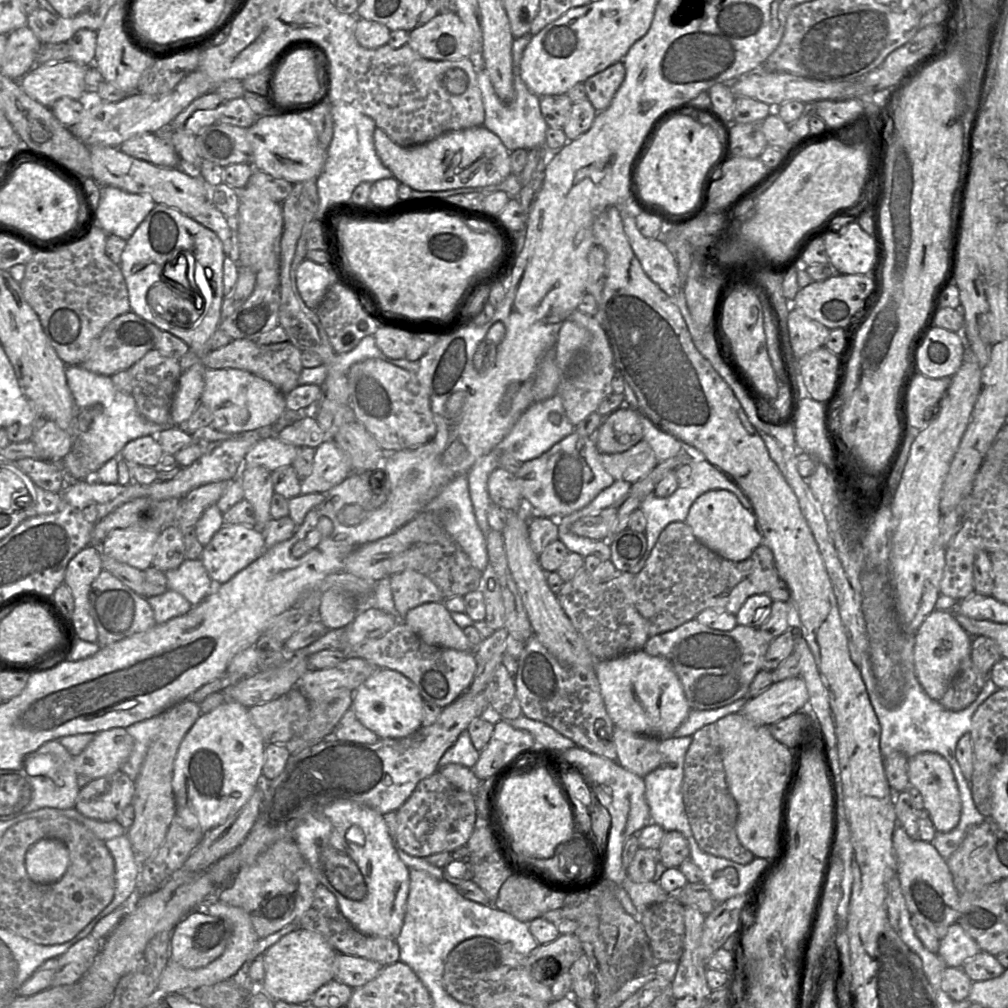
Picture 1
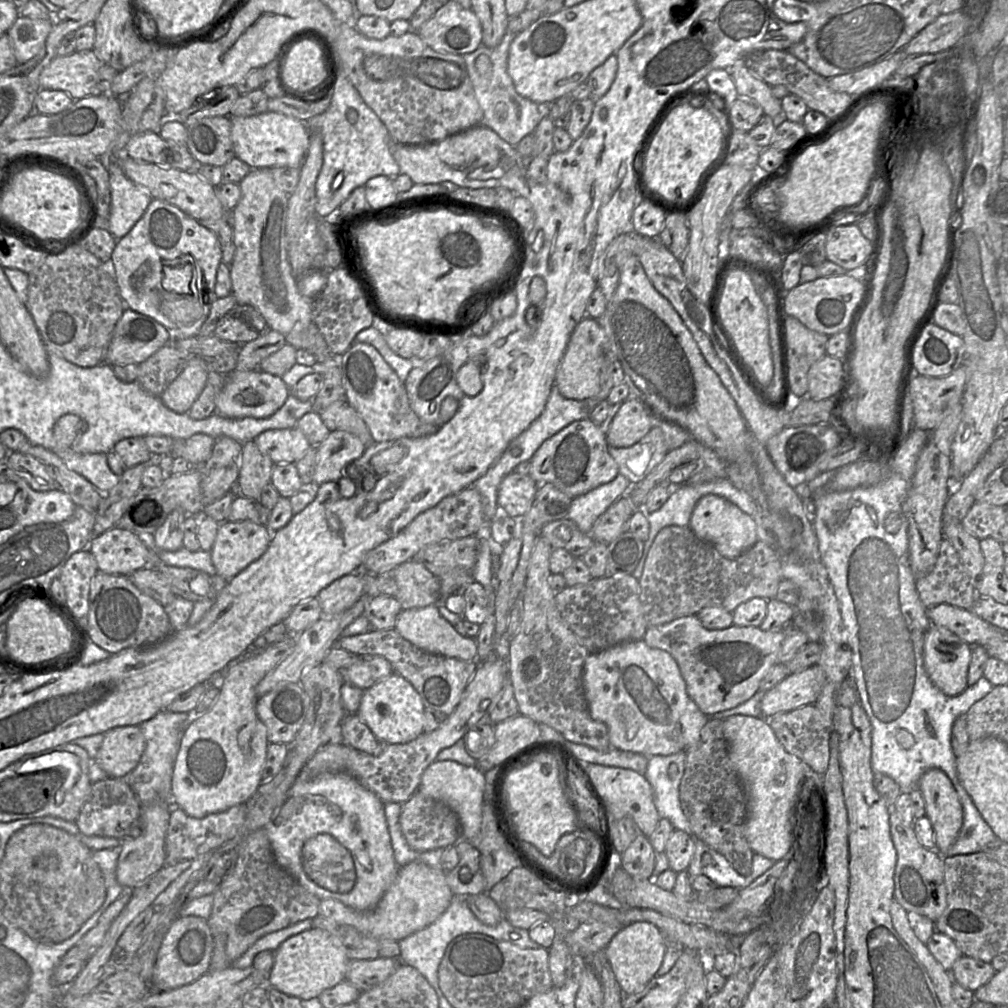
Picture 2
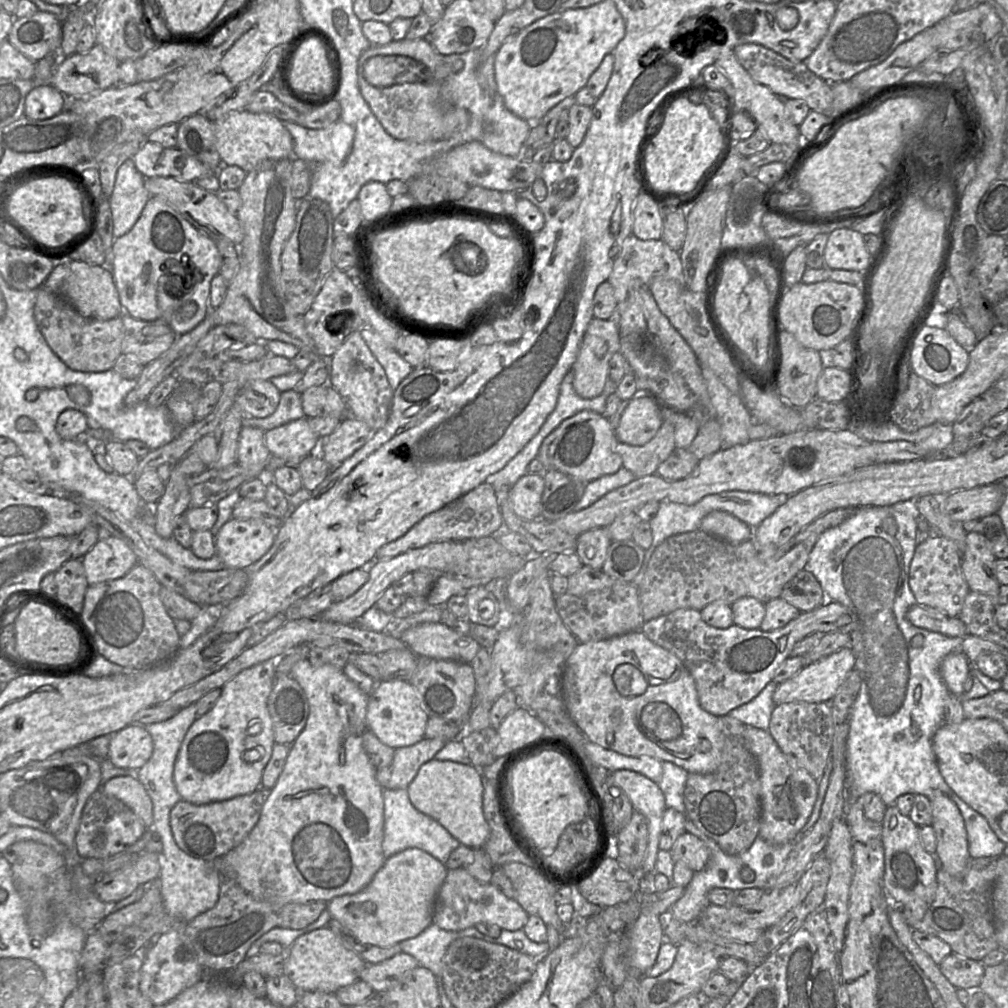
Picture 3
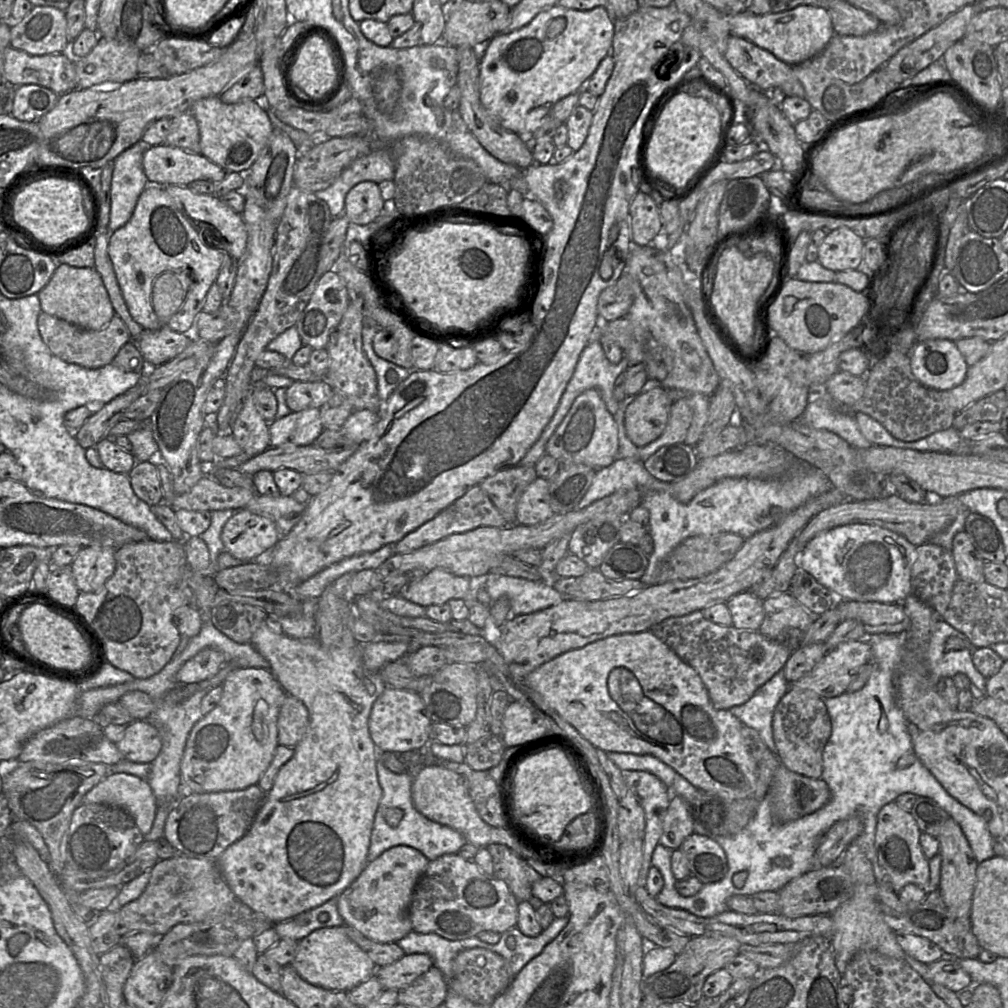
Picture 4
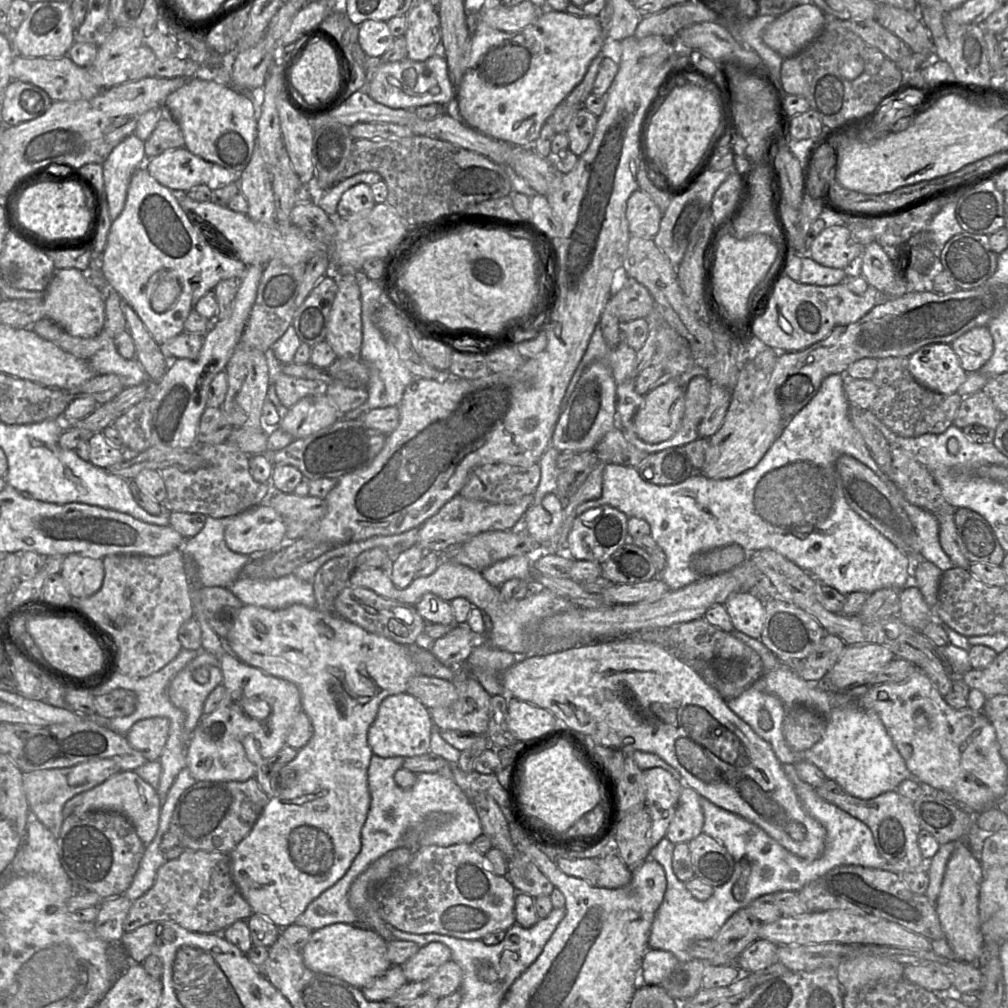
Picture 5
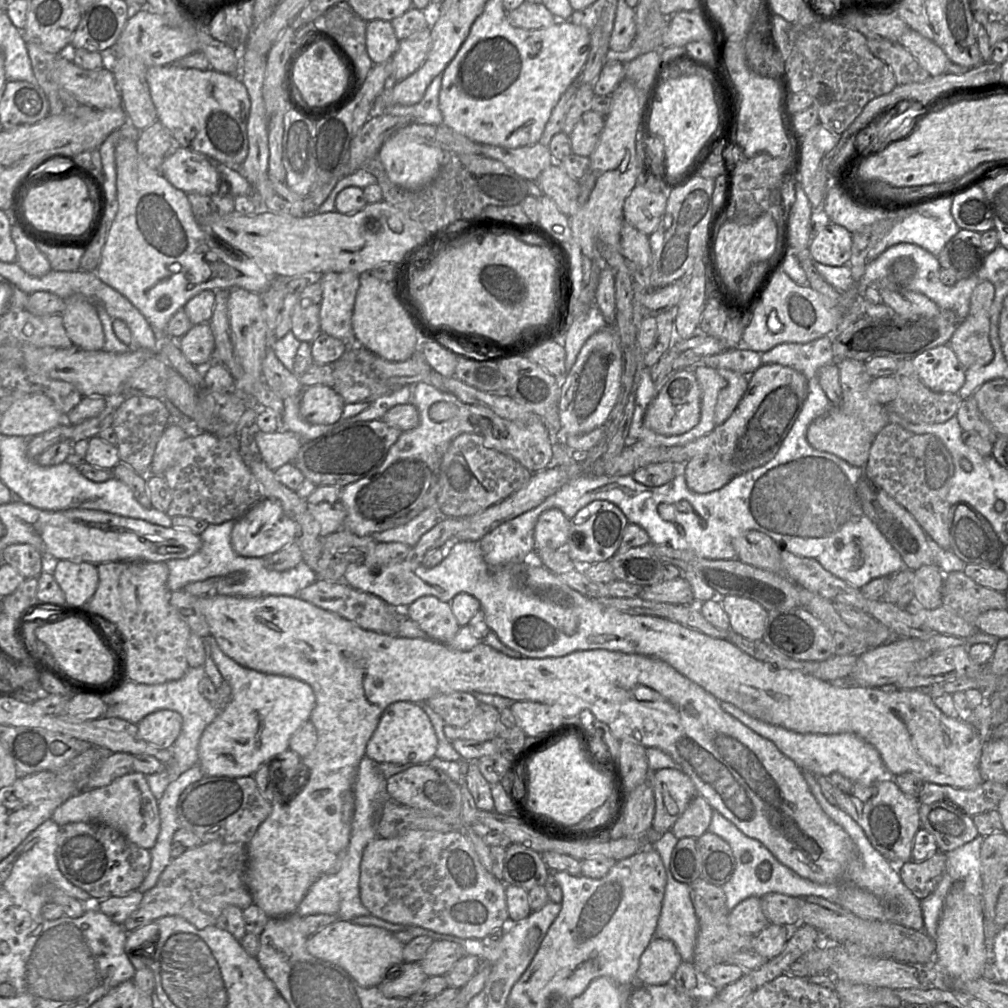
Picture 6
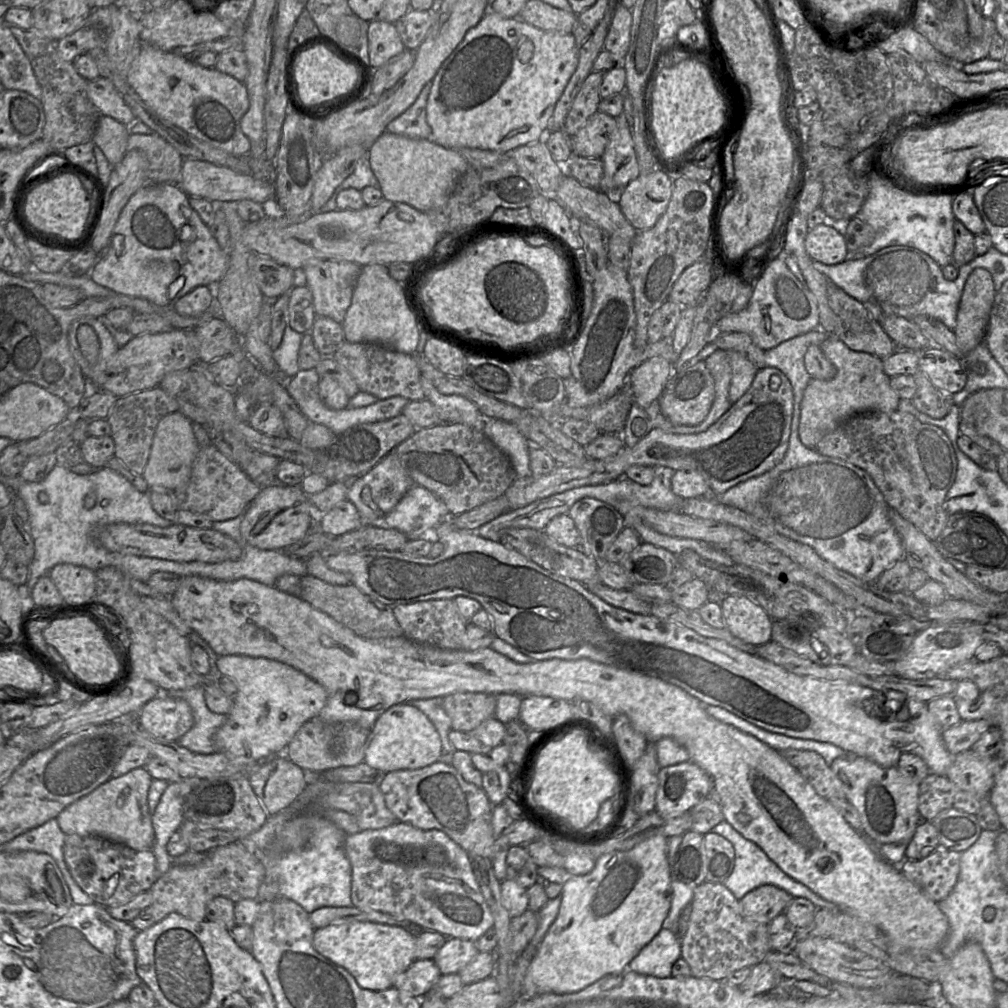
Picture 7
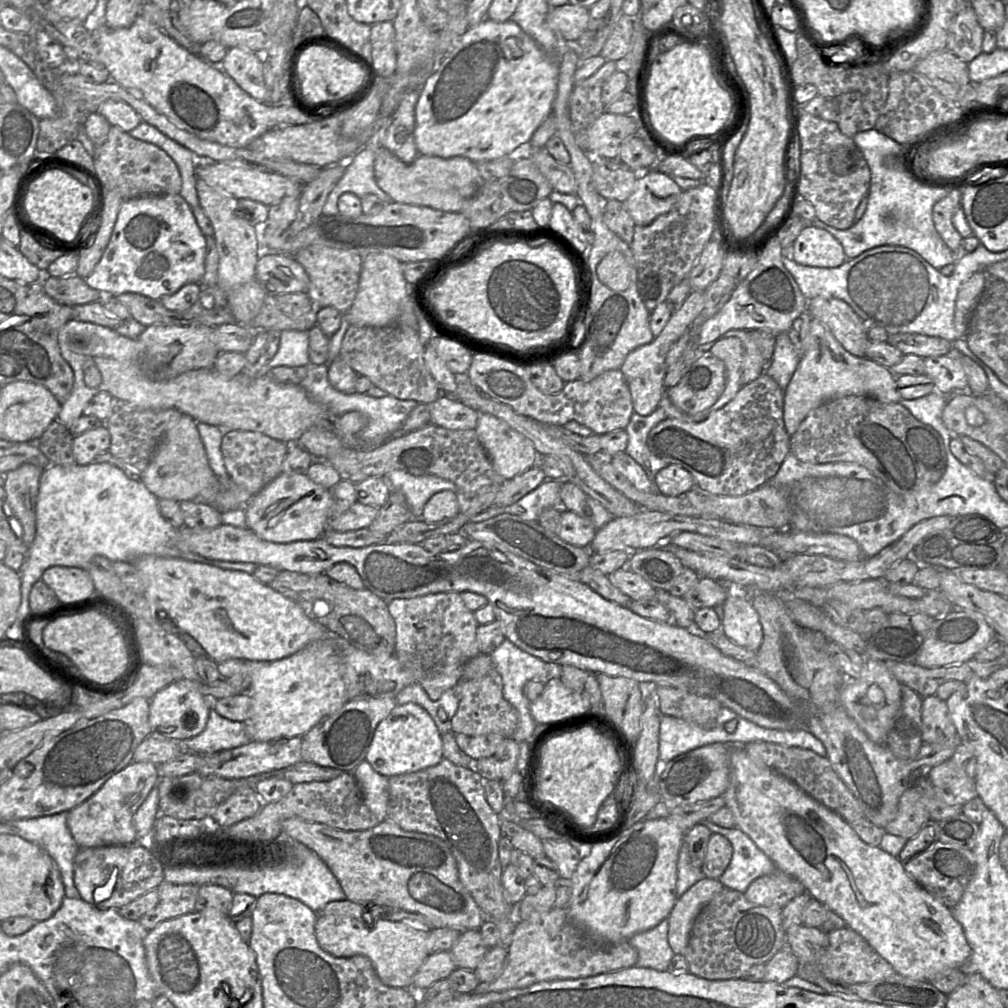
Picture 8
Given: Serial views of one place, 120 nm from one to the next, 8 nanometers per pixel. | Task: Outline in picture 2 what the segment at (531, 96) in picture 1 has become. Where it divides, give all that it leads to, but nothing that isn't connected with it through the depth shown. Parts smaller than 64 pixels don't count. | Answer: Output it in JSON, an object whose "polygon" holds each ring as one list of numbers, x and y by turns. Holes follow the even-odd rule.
{"polygon":[[506,32,497,47,488,48,482,44,474,52,462,55,475,97,483,110,480,125,490,128,497,133,500,138,514,147,525,136,533,133,541,119,546,115,543,109,545,106,540,106,517,93,508,73,509,47,517,34,518,33],[482,54,488,56,492,62,492,75,490,78,483,77,476,70,475,61]]}

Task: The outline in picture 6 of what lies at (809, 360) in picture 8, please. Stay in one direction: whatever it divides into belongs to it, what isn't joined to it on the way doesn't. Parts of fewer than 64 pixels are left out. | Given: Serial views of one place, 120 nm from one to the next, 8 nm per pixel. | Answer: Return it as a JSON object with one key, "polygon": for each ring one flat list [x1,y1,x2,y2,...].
{"polygon":[[844,359,836,364,842,388,842,402,837,407,832,406,824,416,815,419,807,429,806,438,814,449,834,454,853,466,863,468,876,435,888,424,889,410,868,396,868,388,873,378,868,374,865,362]]}

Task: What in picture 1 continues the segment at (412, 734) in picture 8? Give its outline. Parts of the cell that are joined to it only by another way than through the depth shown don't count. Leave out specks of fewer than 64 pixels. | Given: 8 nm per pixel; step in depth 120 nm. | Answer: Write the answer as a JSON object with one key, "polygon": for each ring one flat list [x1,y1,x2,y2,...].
{"polygon":[[379,668,355,690,351,709,357,719,380,739,402,738,422,726,422,697,418,687,398,671]]}

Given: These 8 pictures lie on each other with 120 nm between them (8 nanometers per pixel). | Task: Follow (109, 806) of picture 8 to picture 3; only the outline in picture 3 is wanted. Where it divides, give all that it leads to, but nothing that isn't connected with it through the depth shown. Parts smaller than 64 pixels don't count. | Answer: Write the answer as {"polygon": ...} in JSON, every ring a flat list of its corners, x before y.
{"polygon":[[135,775,116,776,103,783,100,789,106,795,122,801,140,818,146,828,152,828,152,801]]}

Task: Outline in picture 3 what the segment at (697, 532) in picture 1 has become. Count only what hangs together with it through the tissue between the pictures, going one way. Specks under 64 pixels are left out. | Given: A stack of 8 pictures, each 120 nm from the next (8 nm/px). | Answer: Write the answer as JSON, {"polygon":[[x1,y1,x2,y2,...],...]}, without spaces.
{"polygon":[[712,511,707,514,700,529,730,543,741,543,752,538,754,528,725,511]]}

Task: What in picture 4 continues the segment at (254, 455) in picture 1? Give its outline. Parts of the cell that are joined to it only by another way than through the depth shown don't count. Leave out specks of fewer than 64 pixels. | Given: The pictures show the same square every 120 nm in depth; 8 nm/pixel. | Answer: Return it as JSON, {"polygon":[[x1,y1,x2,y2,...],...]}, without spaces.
{"polygon":[[309,408,269,423,270,446,285,444,306,446,313,443,323,432,320,408]]}

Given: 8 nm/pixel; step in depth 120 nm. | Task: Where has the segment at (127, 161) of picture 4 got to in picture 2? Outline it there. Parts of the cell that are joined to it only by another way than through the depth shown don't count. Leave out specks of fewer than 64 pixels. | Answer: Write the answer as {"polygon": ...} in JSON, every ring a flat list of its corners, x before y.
{"polygon":[[108,163,110,177,110,215,106,223,116,240,124,237,142,217,151,195,126,177,119,164]]}

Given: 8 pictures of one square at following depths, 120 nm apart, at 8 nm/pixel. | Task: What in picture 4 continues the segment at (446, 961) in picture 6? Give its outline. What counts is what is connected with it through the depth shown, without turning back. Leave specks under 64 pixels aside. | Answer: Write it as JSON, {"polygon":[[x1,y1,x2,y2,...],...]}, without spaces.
{"polygon":[[404,954,394,963,377,967,376,976,384,990,401,990,408,987,416,978,433,966,432,958,427,954]]}

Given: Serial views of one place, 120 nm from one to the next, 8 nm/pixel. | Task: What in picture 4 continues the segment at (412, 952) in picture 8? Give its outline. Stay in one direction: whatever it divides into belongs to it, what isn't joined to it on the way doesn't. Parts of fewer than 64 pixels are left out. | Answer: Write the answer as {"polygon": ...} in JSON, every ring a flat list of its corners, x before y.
{"polygon":[[346,924,317,929,298,942,291,966,308,983,332,991,348,992,374,975,377,969,371,958,346,933]]}

